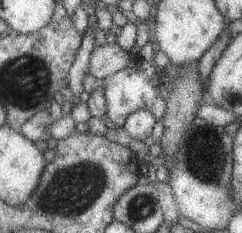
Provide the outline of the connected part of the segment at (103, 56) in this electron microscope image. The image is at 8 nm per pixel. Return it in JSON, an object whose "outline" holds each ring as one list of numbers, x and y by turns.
{"outline":[[108,43,103,46,95,46,93,55,91,55,91,63,89,63,89,73,102,81,125,69,130,59,130,52,122,49,119,44]]}

